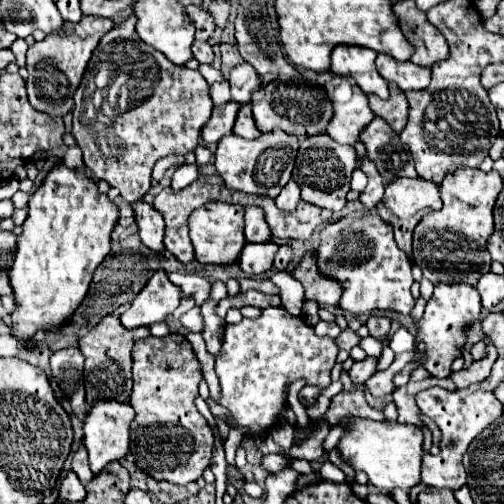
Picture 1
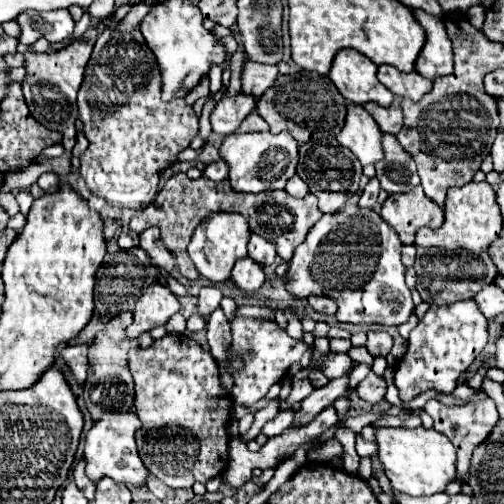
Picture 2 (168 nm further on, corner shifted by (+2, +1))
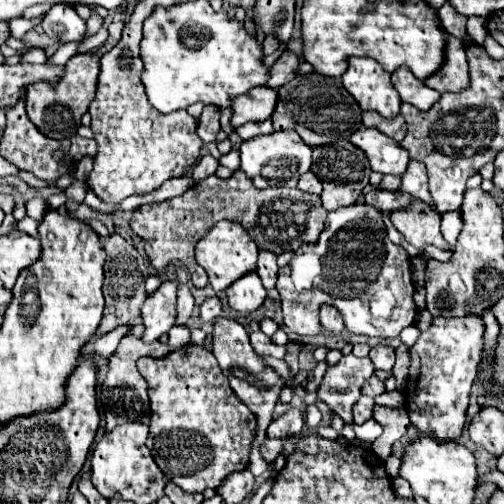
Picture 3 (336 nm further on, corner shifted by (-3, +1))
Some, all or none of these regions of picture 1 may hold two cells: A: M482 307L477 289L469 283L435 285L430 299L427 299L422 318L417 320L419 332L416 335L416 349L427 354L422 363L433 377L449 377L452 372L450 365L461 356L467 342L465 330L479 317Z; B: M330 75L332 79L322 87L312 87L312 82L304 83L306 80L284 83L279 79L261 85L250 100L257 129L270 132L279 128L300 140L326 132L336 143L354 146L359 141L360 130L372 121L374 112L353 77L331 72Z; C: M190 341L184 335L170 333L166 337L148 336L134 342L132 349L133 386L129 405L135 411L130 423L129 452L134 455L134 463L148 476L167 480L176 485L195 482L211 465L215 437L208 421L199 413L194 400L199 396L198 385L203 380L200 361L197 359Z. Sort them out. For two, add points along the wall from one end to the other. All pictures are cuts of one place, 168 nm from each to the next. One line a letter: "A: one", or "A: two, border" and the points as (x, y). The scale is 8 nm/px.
A: one
B: two, border (321, 87), (332, 109), (331, 118), (325, 126), (325, 131)
C: one

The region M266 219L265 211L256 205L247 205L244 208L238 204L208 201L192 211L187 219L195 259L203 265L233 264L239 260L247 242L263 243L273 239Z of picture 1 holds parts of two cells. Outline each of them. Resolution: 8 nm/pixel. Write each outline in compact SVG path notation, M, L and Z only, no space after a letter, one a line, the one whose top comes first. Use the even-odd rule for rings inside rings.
M208 201L188 216L189 236L194 247L195 259L203 265L233 264L247 244L245 236L244 207L222 201Z
M247 205L245 212L245 236L247 242L263 243L273 239L266 221L265 211L256 205Z

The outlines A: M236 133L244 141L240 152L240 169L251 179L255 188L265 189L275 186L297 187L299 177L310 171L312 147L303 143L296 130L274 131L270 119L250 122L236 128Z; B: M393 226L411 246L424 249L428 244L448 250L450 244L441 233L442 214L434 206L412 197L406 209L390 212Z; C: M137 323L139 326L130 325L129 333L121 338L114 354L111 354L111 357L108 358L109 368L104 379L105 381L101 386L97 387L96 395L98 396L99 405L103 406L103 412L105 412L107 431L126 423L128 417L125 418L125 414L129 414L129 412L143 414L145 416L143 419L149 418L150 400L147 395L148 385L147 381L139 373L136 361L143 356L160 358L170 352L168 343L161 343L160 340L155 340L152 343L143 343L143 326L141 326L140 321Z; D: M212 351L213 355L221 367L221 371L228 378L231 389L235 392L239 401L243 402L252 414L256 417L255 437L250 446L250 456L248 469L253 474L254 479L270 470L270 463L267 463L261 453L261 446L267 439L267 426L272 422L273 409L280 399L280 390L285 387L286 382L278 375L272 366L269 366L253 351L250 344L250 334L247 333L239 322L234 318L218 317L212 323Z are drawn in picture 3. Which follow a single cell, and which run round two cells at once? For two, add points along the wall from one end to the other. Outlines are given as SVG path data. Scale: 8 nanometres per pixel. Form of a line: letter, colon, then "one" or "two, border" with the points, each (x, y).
A: two, border (273, 131), (248, 137), (244, 141)
B: one
C: one
D: one

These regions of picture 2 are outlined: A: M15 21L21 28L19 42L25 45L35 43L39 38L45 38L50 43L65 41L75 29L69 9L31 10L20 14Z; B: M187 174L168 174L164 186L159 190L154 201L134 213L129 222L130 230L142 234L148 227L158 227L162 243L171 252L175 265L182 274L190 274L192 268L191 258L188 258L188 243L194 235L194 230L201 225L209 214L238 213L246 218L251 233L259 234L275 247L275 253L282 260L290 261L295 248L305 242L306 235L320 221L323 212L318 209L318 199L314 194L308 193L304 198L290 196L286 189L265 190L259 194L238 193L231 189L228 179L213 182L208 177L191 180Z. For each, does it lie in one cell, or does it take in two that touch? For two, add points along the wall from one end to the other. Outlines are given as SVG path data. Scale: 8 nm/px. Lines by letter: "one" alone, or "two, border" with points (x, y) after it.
A: one
B: one

